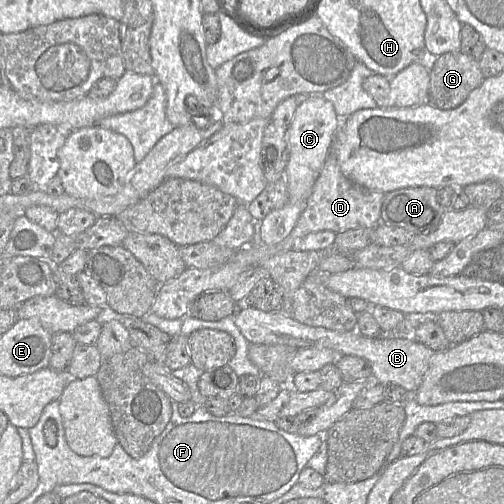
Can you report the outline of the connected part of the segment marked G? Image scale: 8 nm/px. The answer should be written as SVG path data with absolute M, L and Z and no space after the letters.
M448 52L432 60L428 103L449 110L461 105L484 76L479 63L466 53Z

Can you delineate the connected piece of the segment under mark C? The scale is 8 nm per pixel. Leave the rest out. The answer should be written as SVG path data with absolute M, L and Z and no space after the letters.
M309 95L300 100L285 134L288 154L285 178L289 199L283 207L271 211L262 219L260 228L262 243L269 246L276 245L287 238L295 227L307 207L314 183L331 152L335 134L340 126L340 119L333 104L322 95Z

